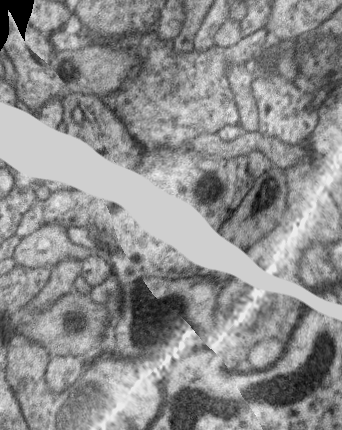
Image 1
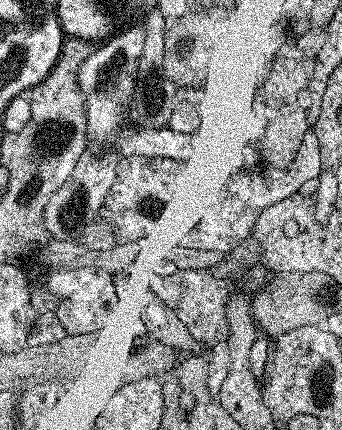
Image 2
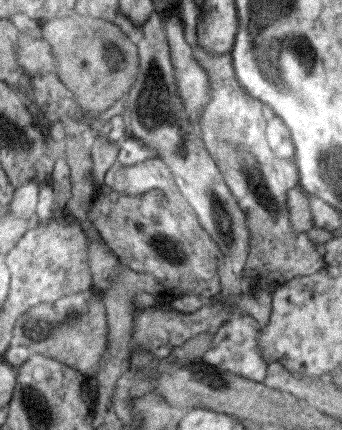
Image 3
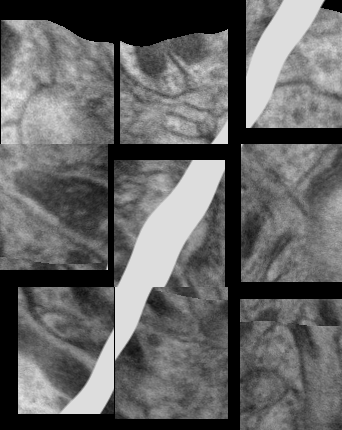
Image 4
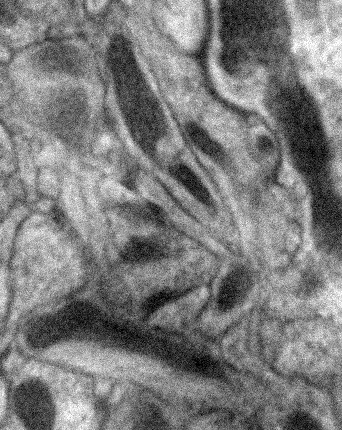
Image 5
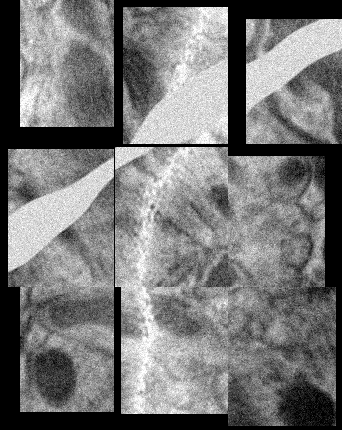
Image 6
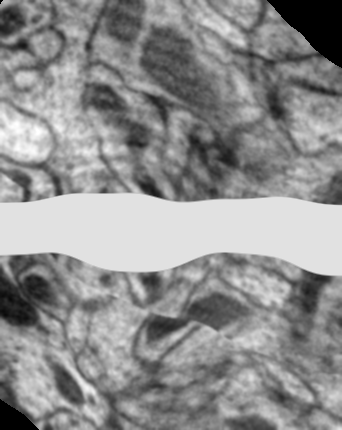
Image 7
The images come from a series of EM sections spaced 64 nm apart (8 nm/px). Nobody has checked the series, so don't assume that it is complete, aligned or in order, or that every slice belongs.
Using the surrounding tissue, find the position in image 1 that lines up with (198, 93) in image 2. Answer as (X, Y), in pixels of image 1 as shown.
(73, 278)

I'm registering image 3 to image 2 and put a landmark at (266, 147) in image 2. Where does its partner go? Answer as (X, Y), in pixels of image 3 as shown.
(97, 164)

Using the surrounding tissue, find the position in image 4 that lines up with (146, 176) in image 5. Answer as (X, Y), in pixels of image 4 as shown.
(192, 273)

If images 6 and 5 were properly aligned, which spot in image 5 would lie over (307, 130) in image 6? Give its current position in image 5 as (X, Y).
(233, 102)

